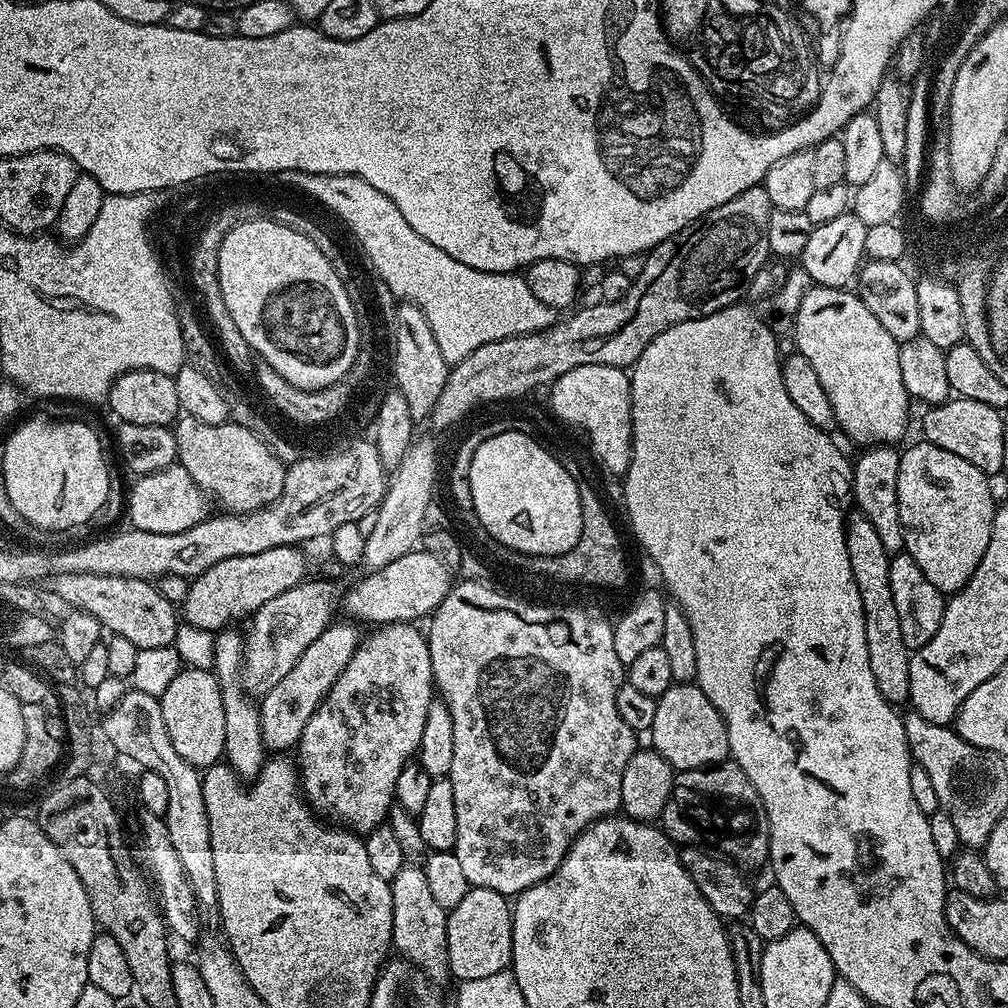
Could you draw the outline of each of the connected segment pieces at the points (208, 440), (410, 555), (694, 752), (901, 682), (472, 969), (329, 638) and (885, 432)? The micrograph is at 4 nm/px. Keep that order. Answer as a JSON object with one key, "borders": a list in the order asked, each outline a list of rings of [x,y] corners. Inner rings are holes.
{"borders":[[[[181,415],[174,425],[178,463],[194,478],[201,492],[212,496],[228,514],[257,512],[282,494],[286,464],[280,461],[266,442],[231,422],[206,426],[198,418]]],[[[413,550],[402,554],[402,558],[394,558],[394,562],[390,562],[390,566],[382,566],[381,568],[369,571],[362,580],[358,581],[352,589],[345,591],[342,596],[342,612],[345,612],[347,619],[352,622],[361,622],[360,620],[365,620],[366,623],[372,624],[368,626],[379,626],[382,624],[403,624],[405,622],[420,622],[425,618],[431,617],[432,613],[436,611],[436,608],[446,598],[446,594],[451,590],[454,583],[454,576],[449,568],[442,563],[434,554],[430,554],[425,550]]],[[[671,684],[658,697],[654,710],[654,726],[650,733],[651,747],[676,772],[710,768],[729,759],[728,735],[722,714],[714,710],[714,702],[702,694],[699,684]]],[[[858,510],[847,513],[844,525],[844,537],[846,538],[846,554],[850,554],[850,570],[854,570],[854,582],[858,582],[858,590],[862,594],[862,610],[866,622],[866,646],[870,650],[870,671],[874,673],[874,682],[878,682],[878,690],[882,698],[886,698],[889,704],[900,706],[908,700],[910,690],[910,662],[908,657],[910,650],[906,642],[902,642],[902,626],[898,622],[898,610],[894,607],[894,593],[890,591],[890,554],[882,546],[877,531]]],[[[469,887],[466,898],[462,898],[462,902],[458,902],[458,906],[454,906],[448,912],[446,946],[450,954],[448,971],[453,977],[457,976],[457,981],[463,982],[474,978],[486,978],[489,974],[498,974],[505,971],[512,963],[512,951],[514,950],[512,904],[509,897],[498,894],[498,890]]],[[[333,622],[329,624],[328,629],[310,646],[306,646],[306,654],[294,662],[290,674],[274,686],[259,701],[260,722],[262,724],[262,738],[264,747],[269,753],[284,754],[289,750],[295,749],[300,743],[302,730],[306,730],[306,722],[310,722],[310,714],[318,710],[318,706],[324,701],[324,695],[334,686],[338,674],[346,670],[346,662],[355,654],[358,645],[361,643],[361,633],[356,633],[357,625],[352,622]]],[[[817,286],[809,287],[806,298],[802,298],[802,306],[794,317],[794,328],[795,324],[796,351],[810,361],[810,366],[814,366],[818,379],[822,381],[822,390],[826,390],[826,398],[830,398],[830,406],[834,406],[839,431],[844,431],[859,446],[899,445],[899,440],[908,432],[910,397],[906,386],[902,386],[902,366],[898,366],[900,345],[886,334],[886,326],[870,314],[855,291],[847,287]]]]}

